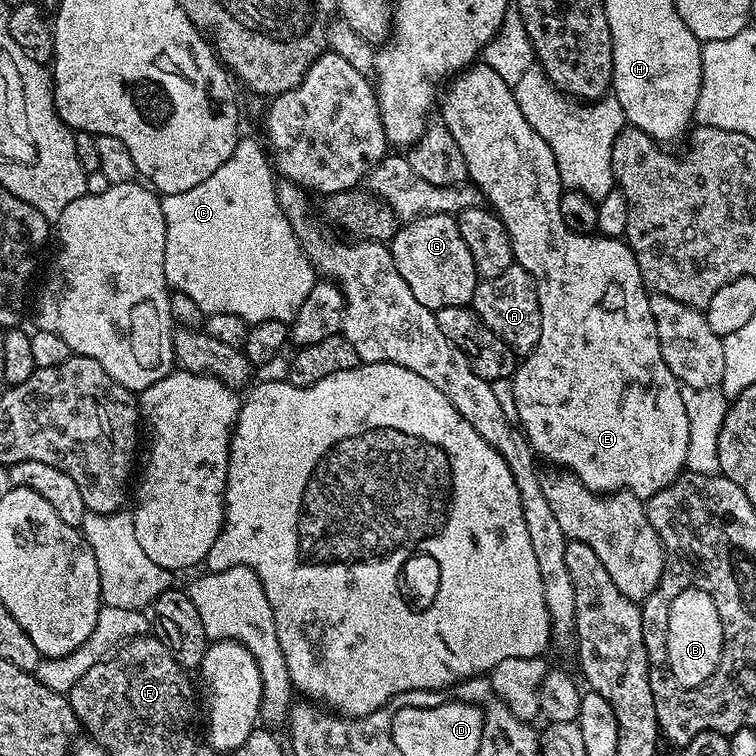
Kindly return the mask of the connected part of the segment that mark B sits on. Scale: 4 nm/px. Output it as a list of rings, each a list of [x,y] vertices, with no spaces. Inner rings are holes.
[[[694,587],[681,590],[669,606],[665,629],[667,632],[665,663],[673,676],[671,677],[673,683],[685,690],[701,687],[716,671],[723,650],[723,628],[720,614],[710,594]]]

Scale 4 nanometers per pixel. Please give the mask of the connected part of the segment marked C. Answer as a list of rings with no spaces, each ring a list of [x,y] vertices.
[[[248,136],[245,140],[237,139],[234,154],[206,182],[198,182],[194,190],[164,196],[160,205],[166,218],[164,273],[169,285],[195,301],[204,313],[234,314],[249,325],[296,316],[302,302],[306,302],[309,287],[316,283],[318,272],[309,265],[308,256],[278,202],[277,187],[278,180],[265,147]]]

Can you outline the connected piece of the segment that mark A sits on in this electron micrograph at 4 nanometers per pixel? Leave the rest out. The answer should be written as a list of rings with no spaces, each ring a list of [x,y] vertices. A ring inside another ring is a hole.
[[[513,262],[503,274],[498,274],[498,278],[480,280],[470,306],[478,314],[478,318],[482,318],[485,326],[498,334],[498,338],[502,338],[502,342],[506,342],[506,346],[510,346],[517,357],[523,358],[534,350],[542,318],[538,310],[536,283],[523,266]]]

